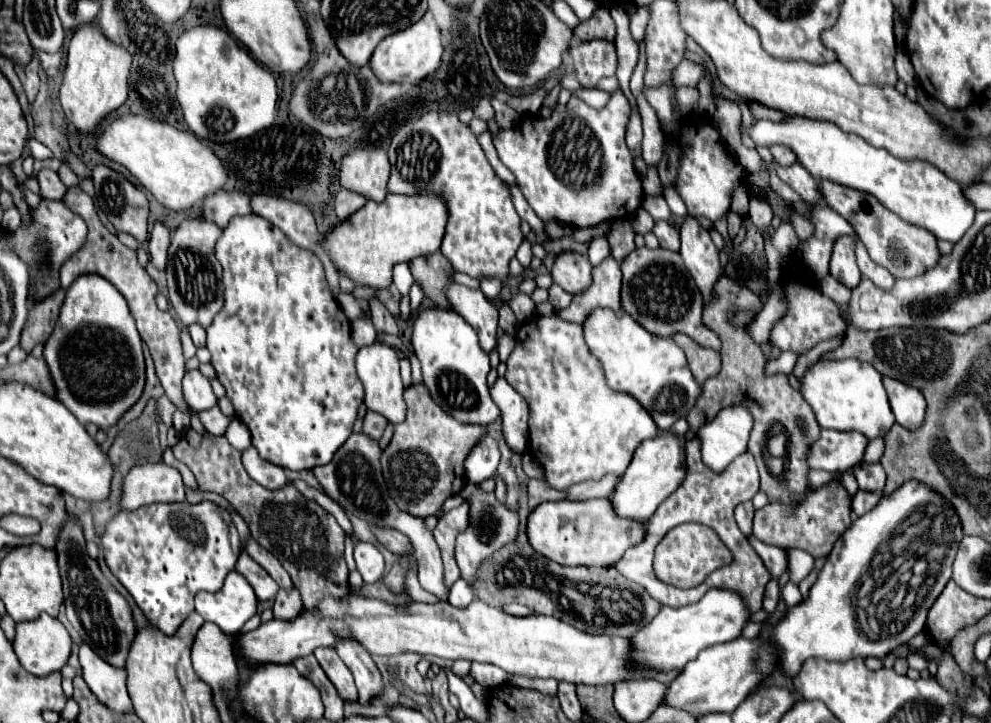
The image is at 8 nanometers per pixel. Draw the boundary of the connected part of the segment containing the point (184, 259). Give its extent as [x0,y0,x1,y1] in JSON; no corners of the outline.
[167,219,225,329]

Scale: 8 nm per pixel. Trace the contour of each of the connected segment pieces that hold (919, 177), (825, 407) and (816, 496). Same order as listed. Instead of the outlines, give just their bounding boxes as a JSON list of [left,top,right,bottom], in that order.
[[739,115,975,243],[801,359,895,439],[753,477,851,558]]

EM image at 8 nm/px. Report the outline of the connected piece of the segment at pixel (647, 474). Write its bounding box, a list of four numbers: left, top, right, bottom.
[611,435,685,521]

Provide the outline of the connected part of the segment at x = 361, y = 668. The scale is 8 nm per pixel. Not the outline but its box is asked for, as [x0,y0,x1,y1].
[335,637,383,703]

